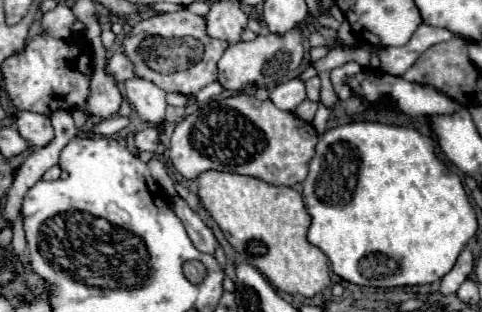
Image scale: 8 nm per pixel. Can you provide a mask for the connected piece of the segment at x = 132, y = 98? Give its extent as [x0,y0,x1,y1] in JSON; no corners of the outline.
[122,77,166,127]

